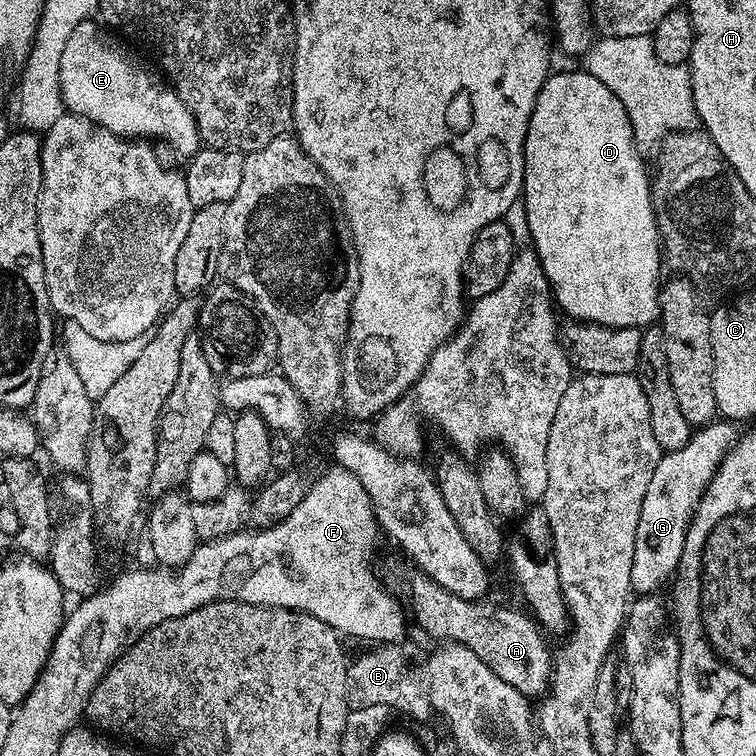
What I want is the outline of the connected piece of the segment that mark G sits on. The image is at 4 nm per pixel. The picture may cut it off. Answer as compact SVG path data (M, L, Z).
M717 418L703 428L695 429L682 450L661 455L654 478L650 478L646 498L642 498L642 514L638 514L638 534L634 534L634 566L630 566L633 593L659 593L659 588L664 583L665 587L675 577L694 510L724 455L736 444L736 428L735 423Z

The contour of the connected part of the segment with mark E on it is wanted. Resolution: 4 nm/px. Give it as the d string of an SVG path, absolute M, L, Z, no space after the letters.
M92 23L79 24L64 43L60 59L60 98L64 101L65 109L71 115L86 118L90 122L110 130L116 136L151 138L153 141L171 145L181 157L195 156L202 147L196 119L194 114L190 114L190 110L182 102L182 98L178 98L172 85L163 75L157 74L155 71L152 73L127 48L129 45L119 35L113 34L107 27L101 26L99 23L96 23L97 25Z

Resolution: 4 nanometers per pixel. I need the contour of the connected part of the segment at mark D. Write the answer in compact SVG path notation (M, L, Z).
M583 70L577 72L553 71L547 82L542 86L538 98L534 102L534 110L530 114L530 122L526 130L524 143L524 190L522 193L522 208L524 204L524 220L528 223L528 232L532 235L531 247L542 262L542 270L552 287L552 298L555 307L565 317L582 320L585 324L601 324L607 328L638 328L643 329L657 319L660 310L660 286L662 275L662 249L660 246L660 231L652 209L652 185L649 169L644 169L642 149L634 138L634 130L630 126L630 118L626 114L626 106L594 78L594 74Z

